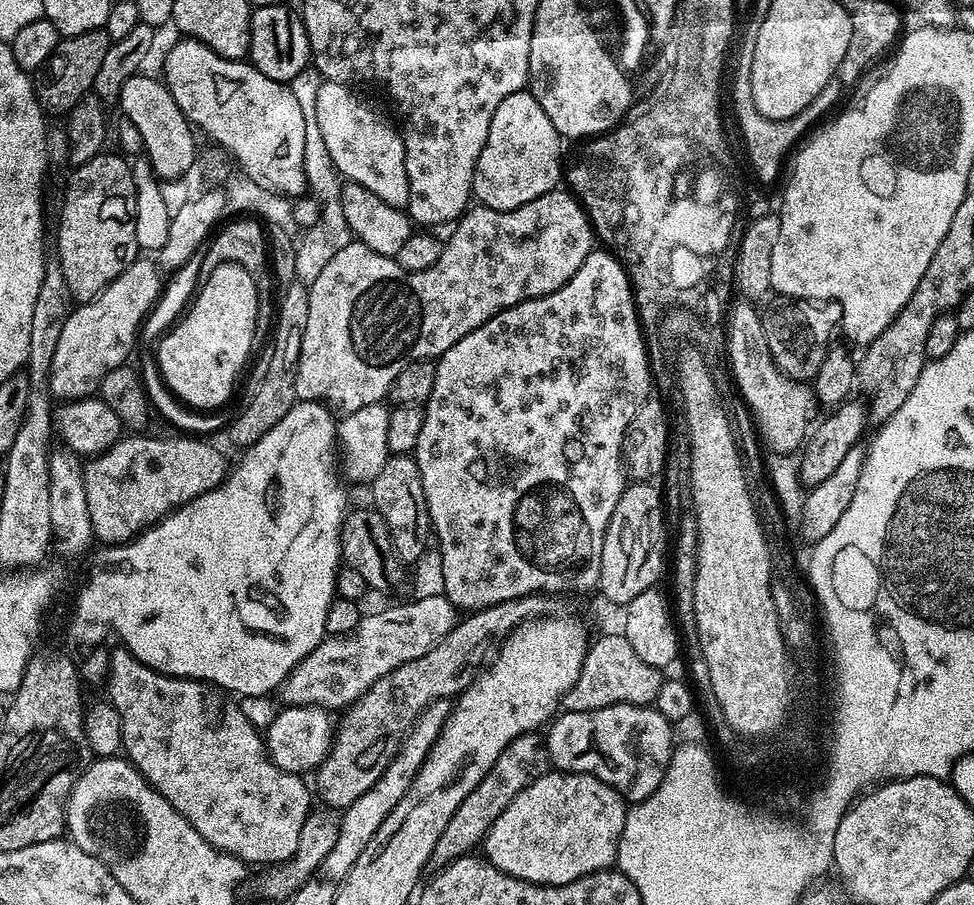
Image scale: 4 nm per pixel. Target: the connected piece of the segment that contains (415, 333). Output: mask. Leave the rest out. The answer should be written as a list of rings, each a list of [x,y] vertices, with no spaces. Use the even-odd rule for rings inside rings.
[[[560,191],[542,194],[534,202],[509,212],[469,207],[455,221],[452,237],[443,241],[442,254],[430,270],[407,272],[397,266],[393,257],[378,254],[359,242],[339,250],[308,288],[309,309],[297,363],[296,399],[317,400],[341,417],[362,410],[362,406],[379,404],[387,397],[390,382],[412,360],[439,358],[446,350],[467,341],[471,332],[502,310],[566,286],[594,251],[594,233],[579,200],[571,191]]]

